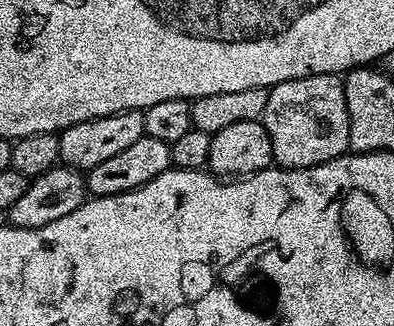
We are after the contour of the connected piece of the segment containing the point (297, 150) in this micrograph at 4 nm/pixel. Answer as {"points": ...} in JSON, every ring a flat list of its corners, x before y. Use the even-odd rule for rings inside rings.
{"points":[[336,73,307,75,272,86,260,122,271,135,273,160,283,169,315,167,350,152,345,83]]}

